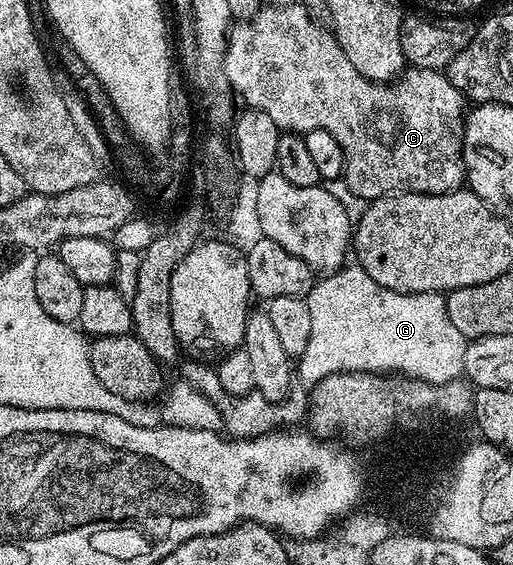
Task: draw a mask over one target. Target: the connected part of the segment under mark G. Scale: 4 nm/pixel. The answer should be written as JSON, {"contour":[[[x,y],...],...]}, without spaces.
{"contour":[[[343,266],[339,272],[323,275],[304,299],[312,313],[312,334],[308,337],[304,354],[296,360],[296,376],[303,385],[319,384],[333,372],[401,374],[429,384],[447,384],[463,375],[464,350],[468,341],[456,326],[452,326],[446,298],[441,292],[388,290],[372,282],[363,268]]]}

